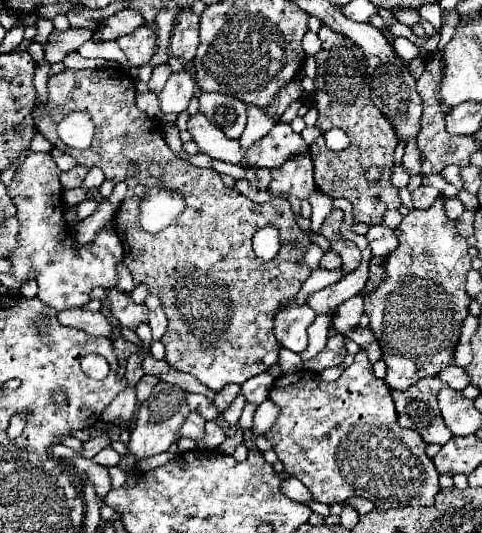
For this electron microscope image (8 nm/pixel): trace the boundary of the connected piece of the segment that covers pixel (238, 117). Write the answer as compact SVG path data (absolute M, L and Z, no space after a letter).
M203 92L199 110L209 118L209 122L217 124L227 138L239 140L245 120L247 120L247 106L237 98L219 92Z

